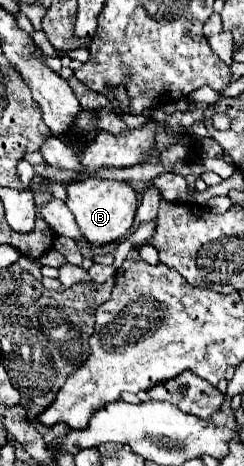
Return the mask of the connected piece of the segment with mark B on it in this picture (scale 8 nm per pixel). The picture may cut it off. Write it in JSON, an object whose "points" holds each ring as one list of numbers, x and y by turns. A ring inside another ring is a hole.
{"points":[[87,177,67,185,67,207,73,211,75,221,85,239,93,245,105,245,123,239,133,227,137,203,139,199,135,189,125,181]]}

